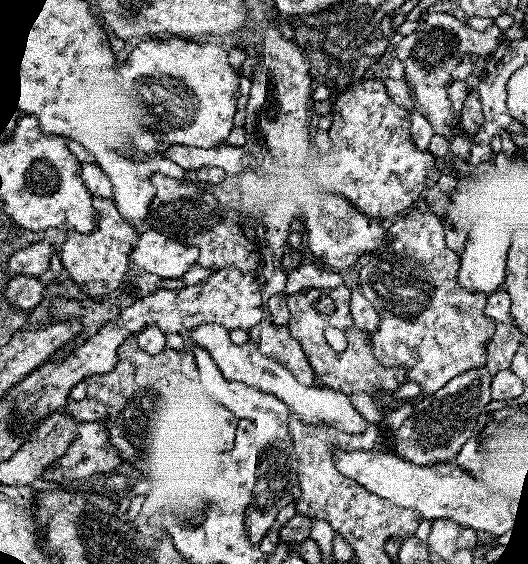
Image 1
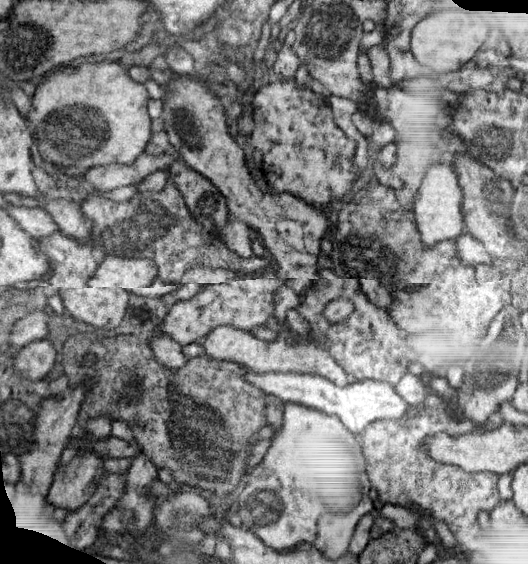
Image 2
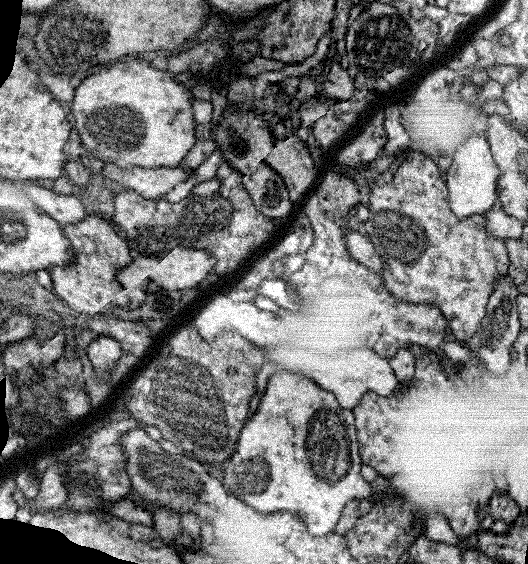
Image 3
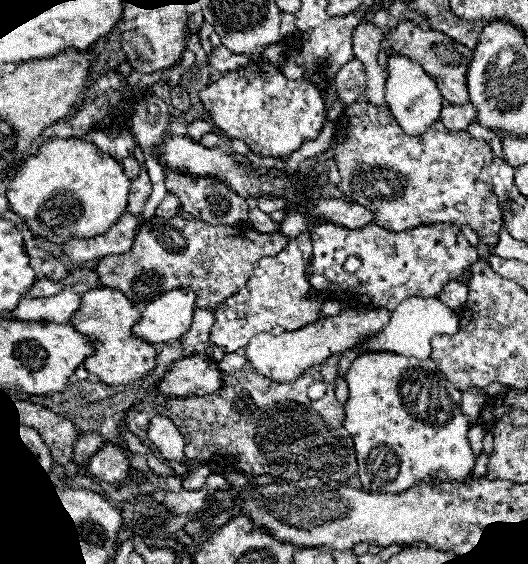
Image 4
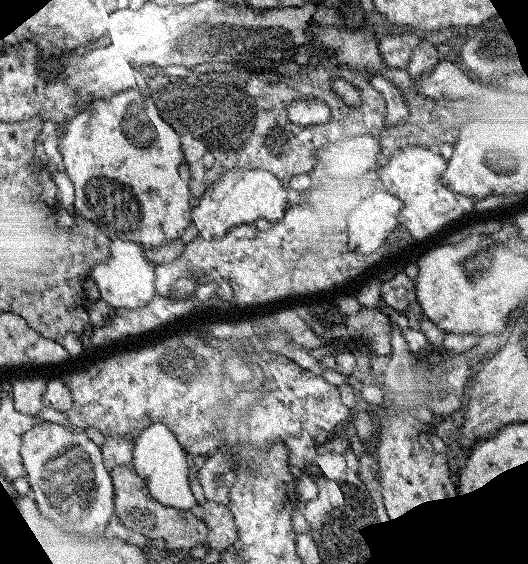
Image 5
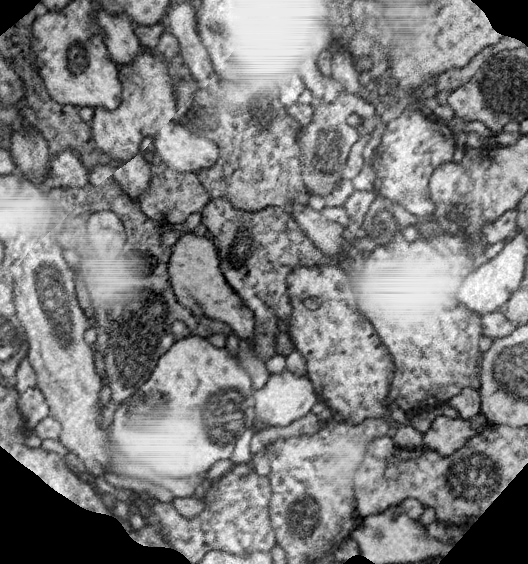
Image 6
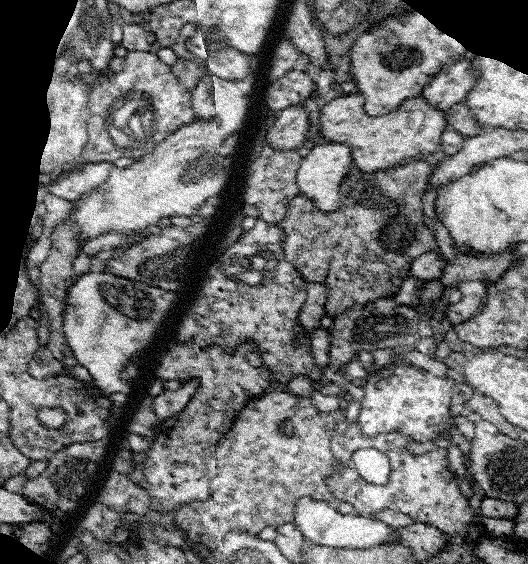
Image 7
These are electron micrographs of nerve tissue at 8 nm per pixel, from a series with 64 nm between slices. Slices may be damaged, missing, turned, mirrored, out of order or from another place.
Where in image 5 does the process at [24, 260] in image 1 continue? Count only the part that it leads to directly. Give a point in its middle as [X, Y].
[423, 58]

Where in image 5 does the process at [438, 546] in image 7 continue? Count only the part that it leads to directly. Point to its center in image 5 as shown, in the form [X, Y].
[222, 532]

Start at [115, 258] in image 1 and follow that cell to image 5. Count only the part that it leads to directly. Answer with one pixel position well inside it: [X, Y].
[431, 214]

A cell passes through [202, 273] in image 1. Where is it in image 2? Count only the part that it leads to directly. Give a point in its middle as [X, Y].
[186, 292]

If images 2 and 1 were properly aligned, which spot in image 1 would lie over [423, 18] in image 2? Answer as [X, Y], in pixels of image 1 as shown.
[527, 67]

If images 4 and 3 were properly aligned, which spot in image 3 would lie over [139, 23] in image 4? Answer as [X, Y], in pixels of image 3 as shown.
[284, 14]

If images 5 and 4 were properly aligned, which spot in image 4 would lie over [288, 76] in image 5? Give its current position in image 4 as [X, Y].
[221, 460]

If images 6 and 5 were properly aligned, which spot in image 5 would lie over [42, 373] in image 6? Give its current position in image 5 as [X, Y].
[191, 9]

